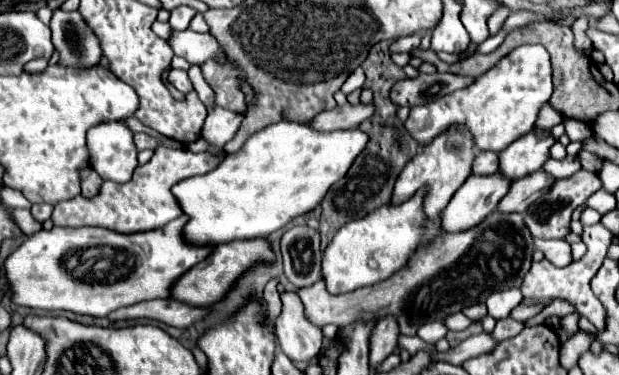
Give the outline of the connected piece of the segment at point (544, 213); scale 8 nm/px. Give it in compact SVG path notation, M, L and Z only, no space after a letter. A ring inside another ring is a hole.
M581 169L579 173L575 173L569 179L555 181L555 189L551 189L551 193L547 197L543 197L543 201L537 201L535 205L531 205L525 211L527 227L531 229L533 237L537 237L537 239L565 239L571 233L569 225L571 225L573 211L579 205L583 205L589 199L589 195L597 193L601 187L603 187L603 183L599 179L599 173L591 173L585 169Z

